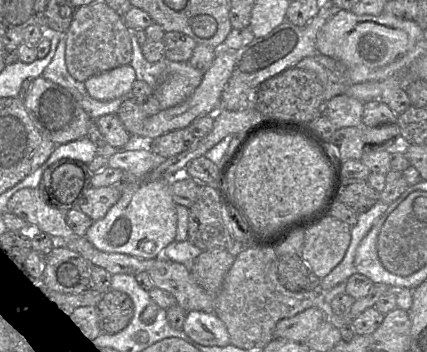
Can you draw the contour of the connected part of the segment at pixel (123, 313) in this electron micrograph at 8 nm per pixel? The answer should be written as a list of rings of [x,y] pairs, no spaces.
[[[113,289],[103,294],[96,309],[99,331],[106,334],[114,334],[123,330],[134,315],[134,304],[131,297]]]

